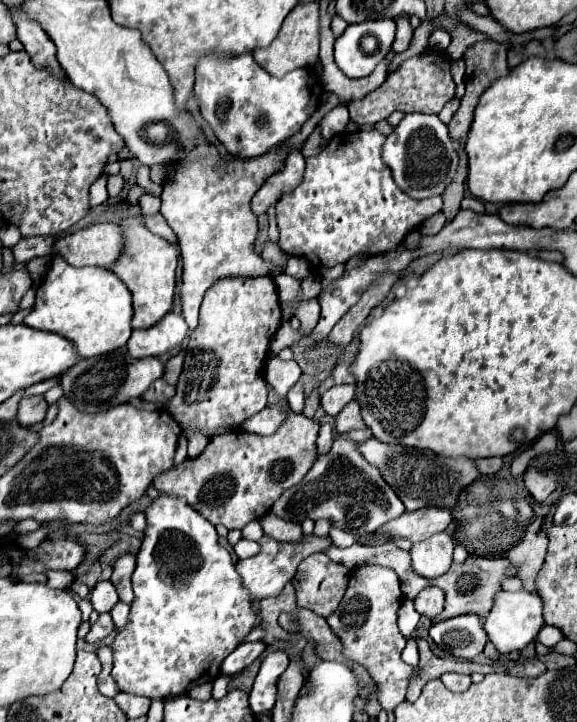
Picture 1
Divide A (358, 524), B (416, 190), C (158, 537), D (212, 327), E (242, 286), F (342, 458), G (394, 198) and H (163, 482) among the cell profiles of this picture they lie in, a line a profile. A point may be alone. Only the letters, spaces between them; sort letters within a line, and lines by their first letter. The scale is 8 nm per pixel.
A F
B
C
D E
G
H

